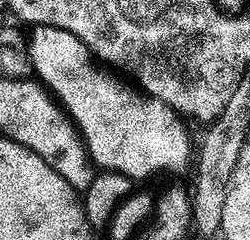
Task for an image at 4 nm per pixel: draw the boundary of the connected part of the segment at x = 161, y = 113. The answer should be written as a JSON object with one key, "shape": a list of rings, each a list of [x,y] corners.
{"shape":[[[36,24],[26,41],[26,55],[34,75],[79,129],[96,169],[120,172],[139,182],[154,172],[179,172],[187,159],[189,164],[193,140],[191,144],[186,128],[179,122],[180,113],[156,96],[148,96],[130,83],[122,84],[118,75],[96,63],[81,38],[57,26]]]}

